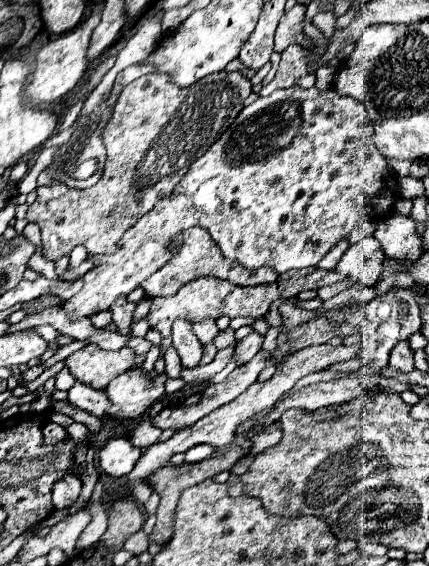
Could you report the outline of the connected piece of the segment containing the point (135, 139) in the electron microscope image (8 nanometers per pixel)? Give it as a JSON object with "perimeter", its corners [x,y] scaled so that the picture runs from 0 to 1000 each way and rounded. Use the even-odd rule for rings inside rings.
{"perimeter":[[[559,125],[494,129],[443,154],[415,154],[387,129],[336,133],[289,154],[261,214],[242,228],[242,256],[252,260],[252,281],[233,320],[205,334],[163,334],[154,327],[89,330],[89,348],[70,362],[61,387],[84,394],[98,408],[98,451],[131,461],[145,451],[163,451],[177,433],[196,433],[219,451],[266,447],[289,408],[298,408],[336,376],[345,376],[364,355],[401,341],[410,320],[429,313],[438,292],[480,270],[480,263],[527,231],[555,200],[569,193],[569,175],[587,164],[587,147]]]}

